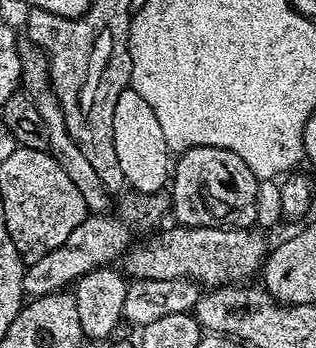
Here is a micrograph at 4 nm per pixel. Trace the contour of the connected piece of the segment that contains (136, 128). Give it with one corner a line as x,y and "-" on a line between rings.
129,86
118,96
117,105
114,106
113,123
114,148
118,162
121,163
125,183
144,196
163,191
172,173
172,154
162,126
159,125
150,104

